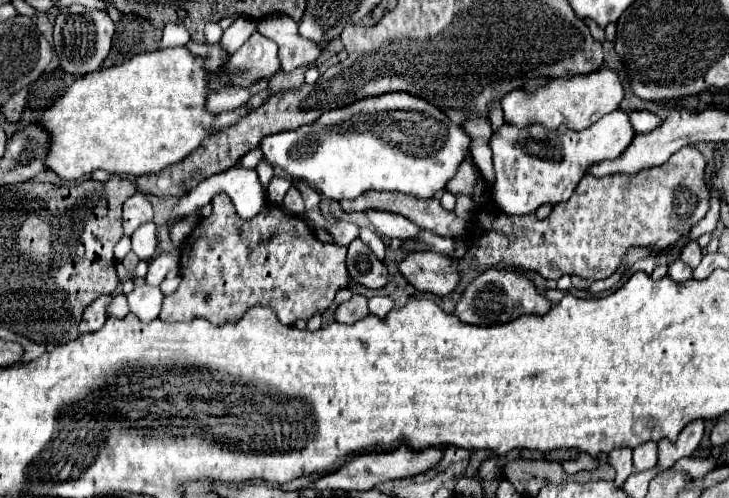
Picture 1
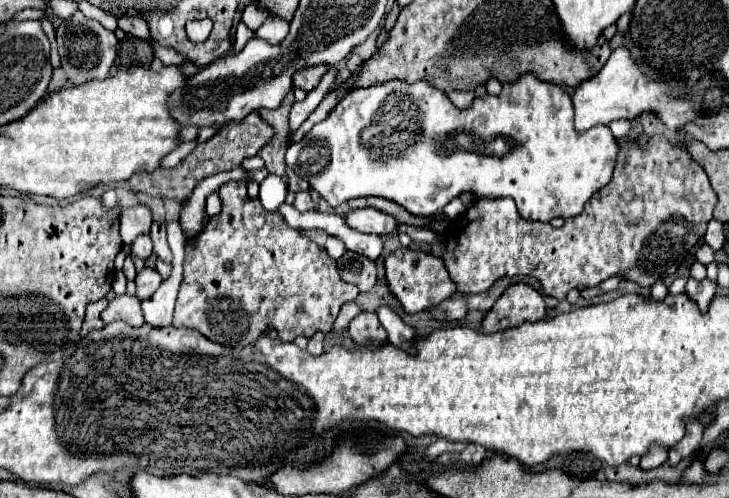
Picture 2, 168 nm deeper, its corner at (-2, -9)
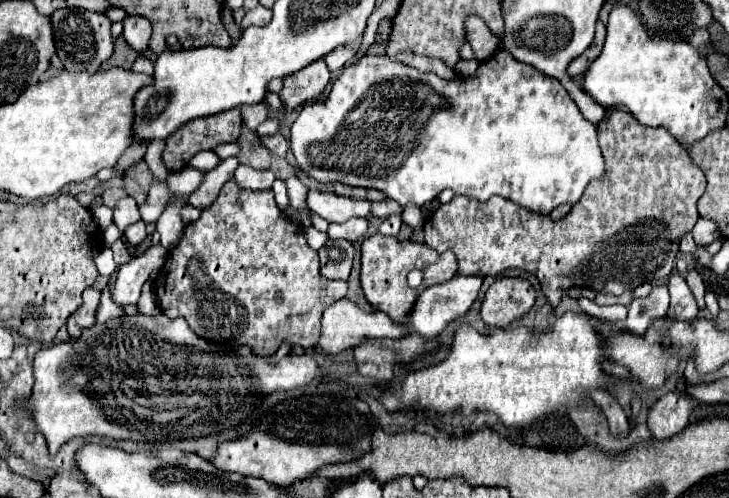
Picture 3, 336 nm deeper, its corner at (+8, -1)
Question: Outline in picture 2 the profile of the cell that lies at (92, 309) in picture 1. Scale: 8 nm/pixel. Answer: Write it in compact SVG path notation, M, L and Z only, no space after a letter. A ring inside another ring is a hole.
M103 298L103 300L97 300L91 306L87 306L87 314L85 314L85 322L83 322L83 328L81 328L81 336L87 336L91 330L99 330L99 328L105 326L103 320L99 318L99 314L107 308L107 304L109 304L109 300Z

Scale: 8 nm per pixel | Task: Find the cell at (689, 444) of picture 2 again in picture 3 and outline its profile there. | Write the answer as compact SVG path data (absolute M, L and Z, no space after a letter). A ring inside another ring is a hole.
M679 392L665 394L649 408L647 426L657 440L667 440L673 434L679 434L689 424L691 410L693 410L691 398Z

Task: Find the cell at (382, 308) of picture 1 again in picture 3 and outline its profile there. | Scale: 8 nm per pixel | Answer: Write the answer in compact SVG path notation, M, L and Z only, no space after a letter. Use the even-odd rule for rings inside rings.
M455 274L449 282L443 282L443 284L435 284L435 286L429 286L427 290L423 290L415 302L415 308L411 310L409 314L409 322L407 324L401 324L407 332L415 332L415 334L421 334L423 338L435 338L439 336L445 326L453 320L457 320L459 316L467 314L467 310L471 308L471 304L477 300L477 294L479 294L479 288L483 284L483 274L469 274L469 276L463 276L463 274Z

